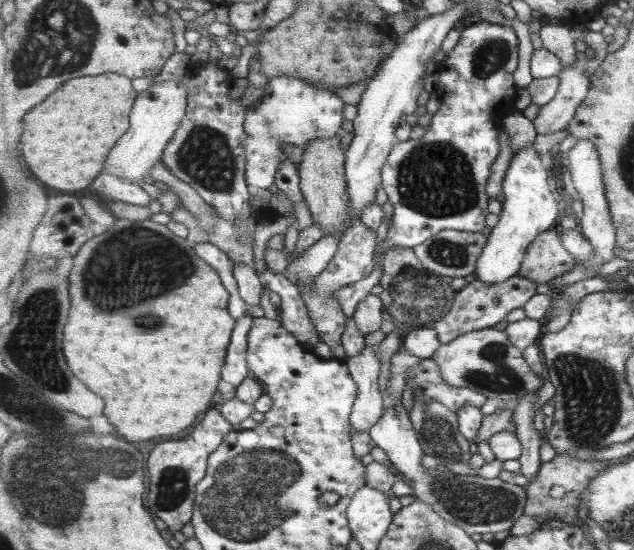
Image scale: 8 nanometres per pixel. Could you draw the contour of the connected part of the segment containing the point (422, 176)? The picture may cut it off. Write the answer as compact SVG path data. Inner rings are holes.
M481 21L475 23L470 27L467 27L461 33L459 44L450 52L447 58L439 65L439 81L440 86L437 92L440 96L441 107L433 114L431 123L429 125L428 132L419 139L408 139L407 141L401 141L390 154L386 165L382 170L382 188L386 191L388 200L394 204L394 215L392 218L392 224L389 226L387 236L383 239L383 242L379 243L379 247L382 248L385 254L389 251L389 248L393 247L409 247L415 248L423 242L426 242L435 234L443 232L443 230L460 230L461 232L483 232L487 228L487 216L489 216L489 198L488 194L488 182L490 181L493 173L493 165L498 159L502 142L500 141L500 129L501 122L511 115L515 106L515 98L517 98L518 87L515 86L515 78L513 74L517 72L517 66L519 66L519 38L515 34L515 30L510 24L497 25L489 22Z

